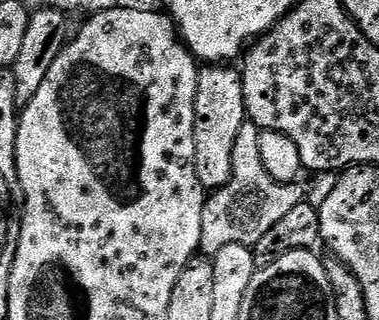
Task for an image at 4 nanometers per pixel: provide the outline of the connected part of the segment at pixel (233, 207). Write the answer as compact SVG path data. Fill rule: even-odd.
M246 122L235 137L235 157L233 158L233 177L224 187L218 187L205 200L203 209L203 233L201 251L212 257L226 245L253 247L259 237L263 237L295 205L303 202L300 186L280 183L267 173L263 157L259 153L261 131L255 124Z

